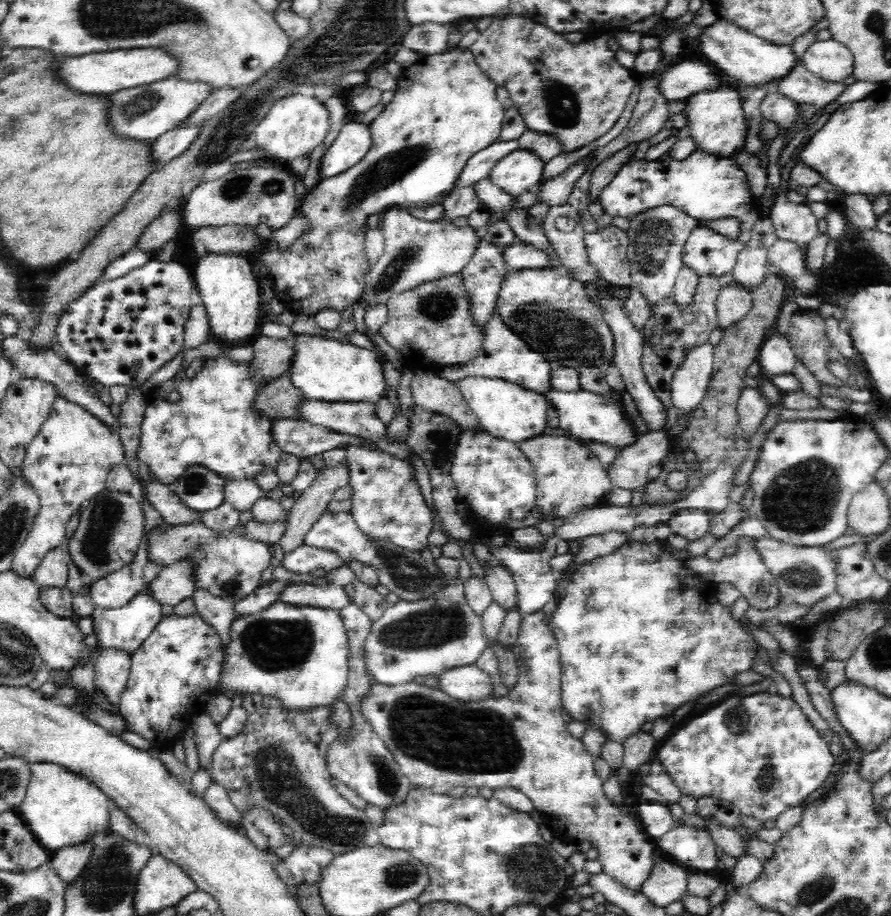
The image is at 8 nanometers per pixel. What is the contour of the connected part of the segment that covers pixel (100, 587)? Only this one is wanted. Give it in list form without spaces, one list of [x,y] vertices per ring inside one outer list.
[[[145,534],[145,537],[139,544],[138,554],[136,554],[136,558],[134,558],[134,562],[130,566],[124,566],[118,572],[108,574],[108,576],[90,584],[91,599],[96,607],[100,607],[102,610],[119,609],[120,607],[126,606],[130,600],[145,588],[146,585],[142,580],[143,569],[149,562],[147,556],[148,545],[146,543],[147,538]]]

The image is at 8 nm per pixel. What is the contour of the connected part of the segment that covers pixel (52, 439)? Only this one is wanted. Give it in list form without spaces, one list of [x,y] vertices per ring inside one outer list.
[[[58,397],[42,423],[38,434],[29,442],[26,449],[25,459],[21,465],[24,478],[32,484],[33,490],[39,496],[40,509],[35,517],[31,533],[26,541],[15,553],[11,568],[22,577],[31,578],[42,561],[42,558],[58,548],[65,541],[66,527],[73,514],[84,506],[84,500],[90,501],[96,494],[105,490],[110,471],[115,466],[125,462],[125,450],[119,437],[119,423],[104,424],[96,415],[75,402]]]

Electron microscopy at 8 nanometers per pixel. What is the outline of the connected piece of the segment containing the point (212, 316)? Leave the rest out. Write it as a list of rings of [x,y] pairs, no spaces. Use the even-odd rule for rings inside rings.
[[[208,252],[208,256],[198,260],[194,270],[193,281],[208,317],[210,336],[226,348],[252,343],[257,337],[254,332],[263,323],[260,319],[262,291],[254,278],[252,265],[246,256],[240,258]]]

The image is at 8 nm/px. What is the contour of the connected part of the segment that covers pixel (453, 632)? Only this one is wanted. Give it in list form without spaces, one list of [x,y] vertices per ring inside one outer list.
[[[441,557],[436,560],[436,565],[442,573],[442,586],[434,594],[427,599],[399,599],[395,605],[386,607],[380,620],[371,625],[362,650],[371,681],[396,686],[412,682],[416,676],[440,676],[452,667],[474,665],[476,658],[490,645],[483,632],[481,617],[468,606],[464,585],[459,577],[460,560]]]

